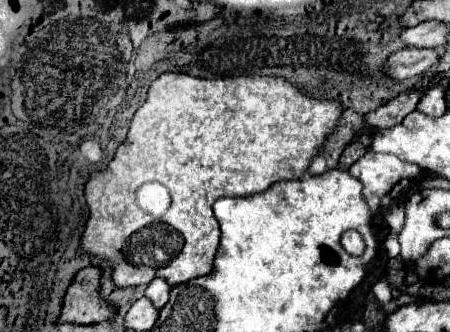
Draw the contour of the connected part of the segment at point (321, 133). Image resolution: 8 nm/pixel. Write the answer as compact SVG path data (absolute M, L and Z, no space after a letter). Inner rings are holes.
M163 73L159 75L147 93L145 103L137 109L127 139L123 145L119 145L113 161L109 163L109 167L105 169L105 173L93 173L93 177L87 181L85 185L85 199L89 205L89 221L85 227L85 237L81 241L83 249L101 257L107 257L113 263L113 281L117 287L137 287L137 285L149 285L155 277L165 277L171 285L179 285L185 281L191 281L195 277L203 277L205 273L211 271L213 267L213 257L217 251L217 241L219 241L219 225L217 219L213 215L211 205L221 199L221 197L233 197L233 195L251 195L251 193L259 193L265 191L271 183L281 181L281 179L299 179L311 165L311 161L319 155L319 149L323 147L325 139L329 137L329 133L337 127L339 117L343 113L343 105L337 99L313 99L307 97L295 83L285 81L281 77L261 77L261 75L239 75L239 77L219 77L219 79L199 79L193 75L185 75L185 73ZM145 181L159 181L163 183L169 193L171 193L171 207L167 213L163 213L159 219L145 213L143 209L137 207L135 203L135 191L139 185L143 185Z

